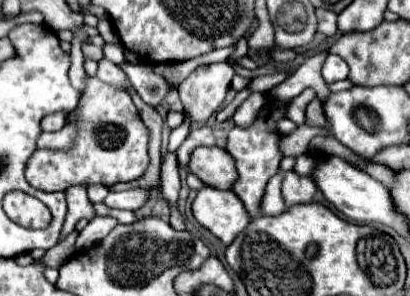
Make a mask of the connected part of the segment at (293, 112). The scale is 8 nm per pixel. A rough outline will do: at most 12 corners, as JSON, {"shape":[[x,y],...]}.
{"shape":[[305,89],[287,107],[286,117],[300,125],[306,121],[309,103],[306,97],[316,97]]}

